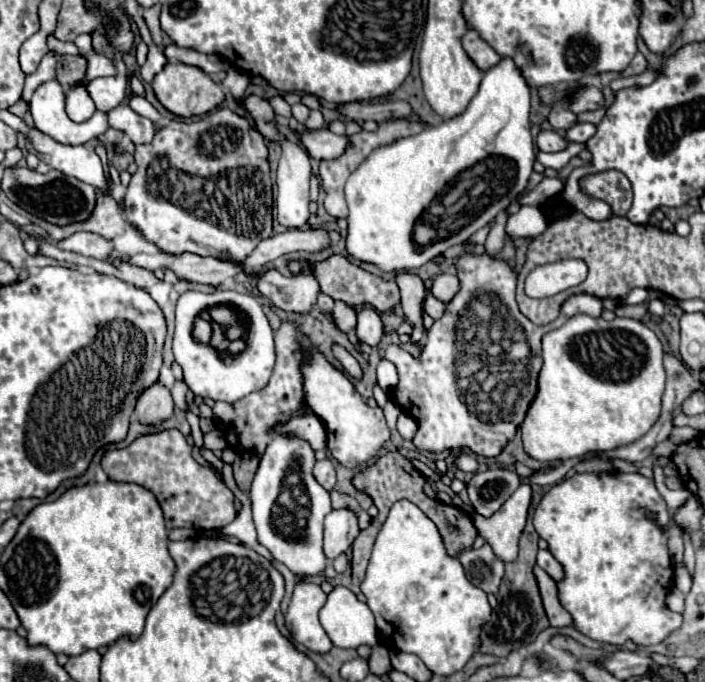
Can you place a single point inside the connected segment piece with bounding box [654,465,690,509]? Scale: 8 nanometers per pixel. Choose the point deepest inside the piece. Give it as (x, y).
(673, 499)

